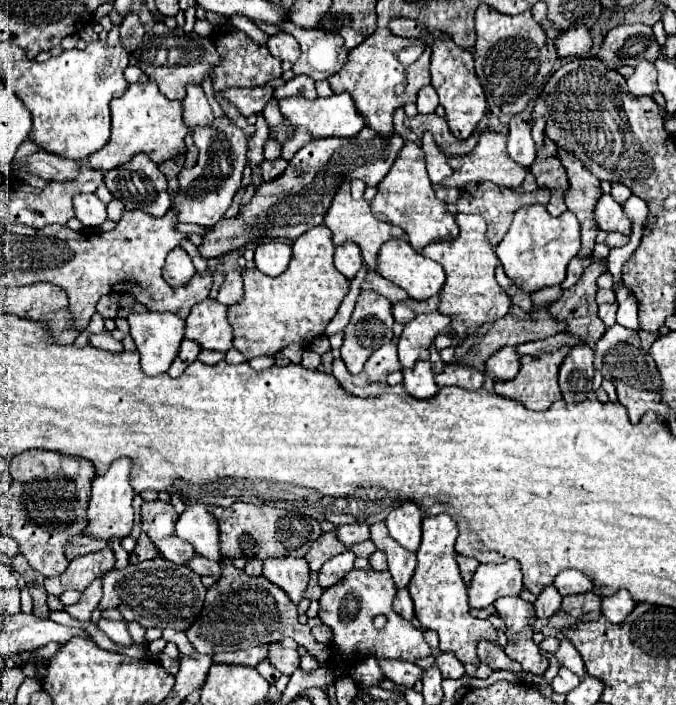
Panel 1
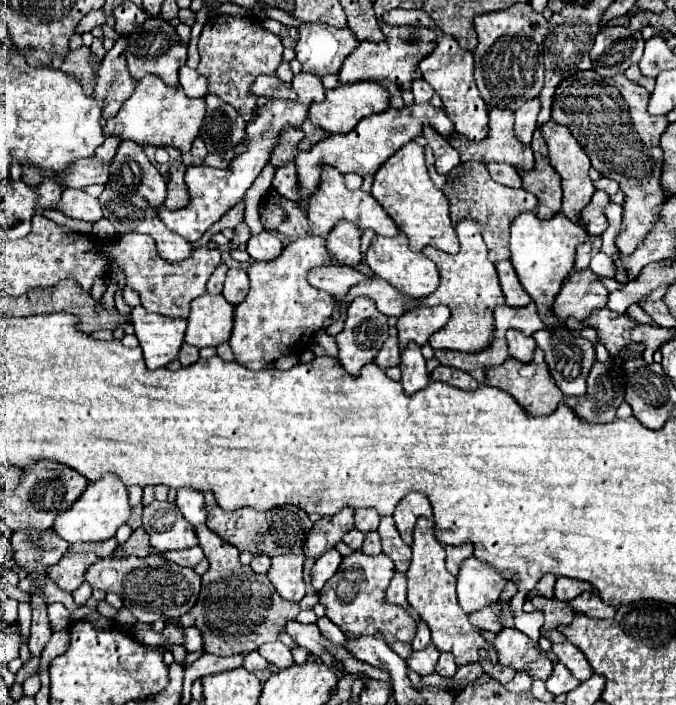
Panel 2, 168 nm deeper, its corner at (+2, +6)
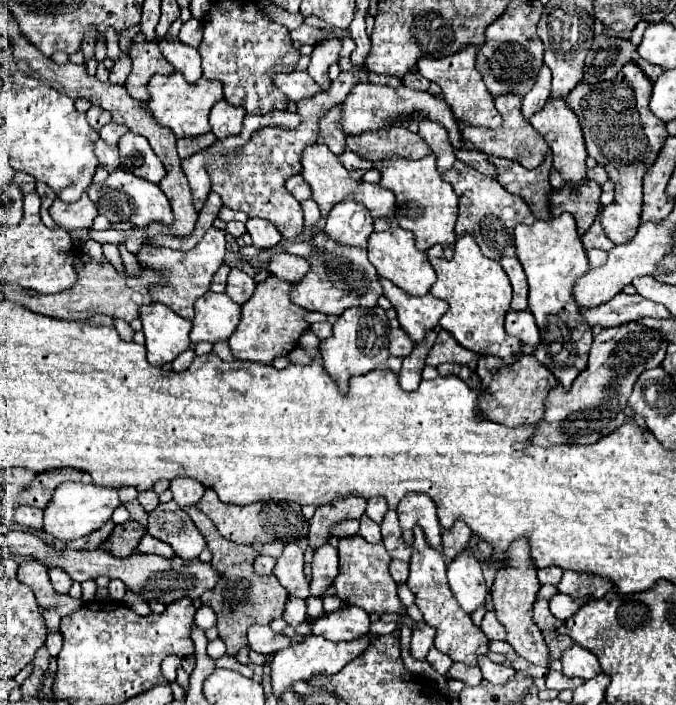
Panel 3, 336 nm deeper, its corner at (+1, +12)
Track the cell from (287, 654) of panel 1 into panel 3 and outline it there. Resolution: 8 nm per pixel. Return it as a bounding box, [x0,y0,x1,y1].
[248,626,292,654]

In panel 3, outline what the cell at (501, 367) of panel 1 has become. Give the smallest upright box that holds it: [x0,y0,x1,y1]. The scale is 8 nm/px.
[506,310,540,346]

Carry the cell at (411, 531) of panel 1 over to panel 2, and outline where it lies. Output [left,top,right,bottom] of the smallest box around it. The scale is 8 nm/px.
[393,492,433,544]

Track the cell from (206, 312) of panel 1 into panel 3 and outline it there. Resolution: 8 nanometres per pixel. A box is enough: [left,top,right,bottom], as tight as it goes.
[190,292,240,342]

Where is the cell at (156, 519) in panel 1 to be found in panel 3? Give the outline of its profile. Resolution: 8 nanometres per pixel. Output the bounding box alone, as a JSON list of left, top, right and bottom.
[148,502,206,560]

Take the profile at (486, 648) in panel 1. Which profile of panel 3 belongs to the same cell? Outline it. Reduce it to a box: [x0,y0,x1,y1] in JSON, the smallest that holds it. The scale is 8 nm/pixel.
[478,656,516,684]

